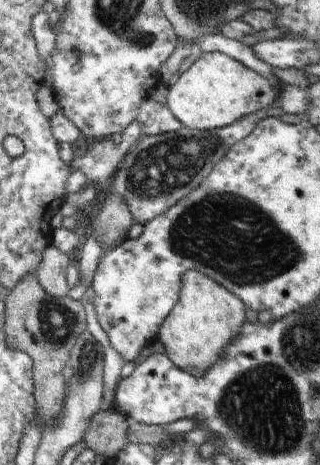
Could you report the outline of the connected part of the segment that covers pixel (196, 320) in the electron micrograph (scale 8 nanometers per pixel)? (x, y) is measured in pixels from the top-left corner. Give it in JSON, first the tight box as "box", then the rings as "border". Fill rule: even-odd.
{"box":[157,271,247,372],"border":[[[186,271],[181,276],[179,299],[165,321],[160,325],[157,338],[163,343],[164,353],[177,367],[185,371],[192,367],[204,372],[215,363],[216,357],[219,357],[223,346],[238,334],[240,325],[247,320],[245,318],[245,308],[246,305],[237,296],[234,296],[222,285],[217,284],[209,276],[204,276],[200,271]]]}

